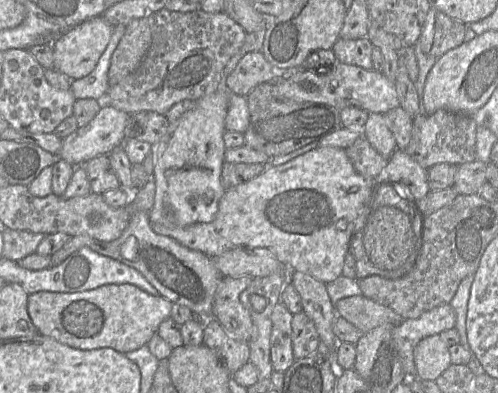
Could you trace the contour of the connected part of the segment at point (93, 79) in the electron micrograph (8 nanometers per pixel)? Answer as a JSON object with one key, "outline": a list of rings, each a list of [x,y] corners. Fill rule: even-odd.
{"outline":[[[126,25],[114,26],[109,43],[100,56],[94,70],[83,78],[71,81],[70,90],[76,99],[91,98],[102,100],[102,103],[104,103],[103,99],[109,88],[108,70],[110,59],[125,33],[125,29]]]}

